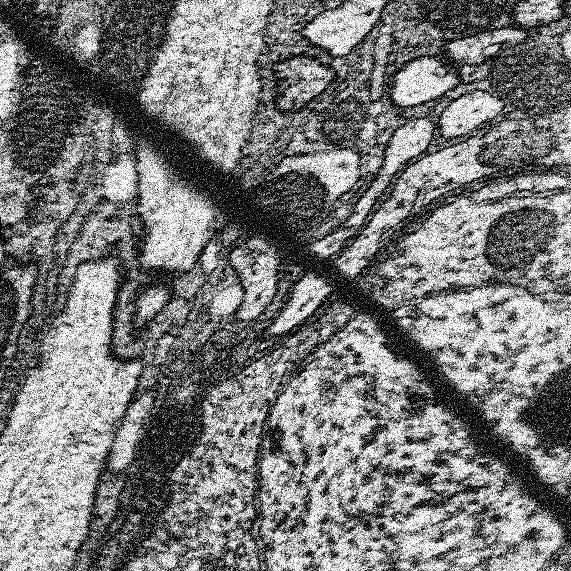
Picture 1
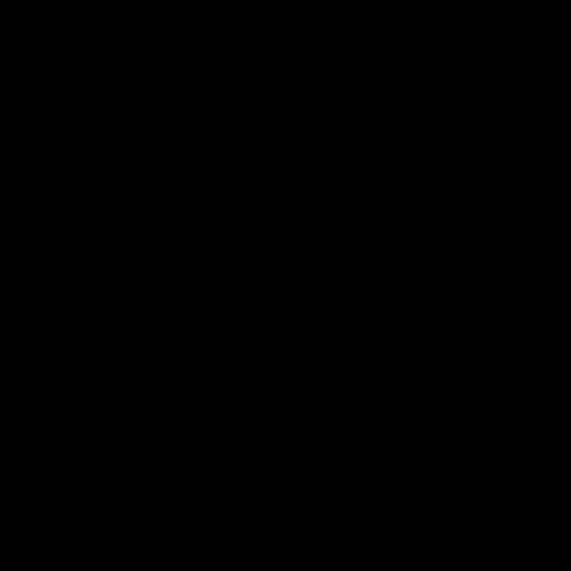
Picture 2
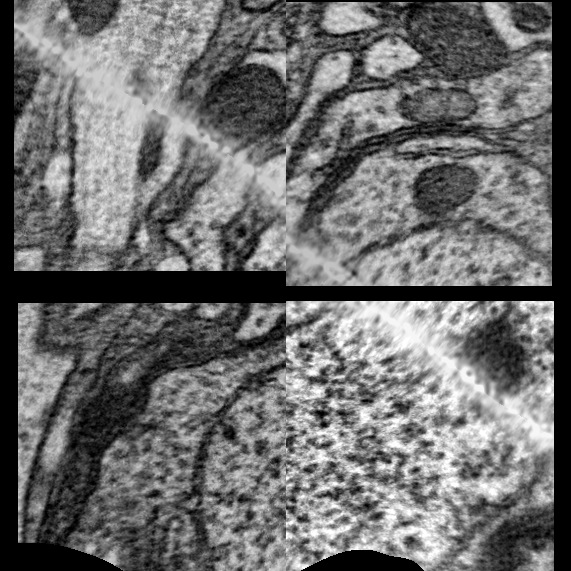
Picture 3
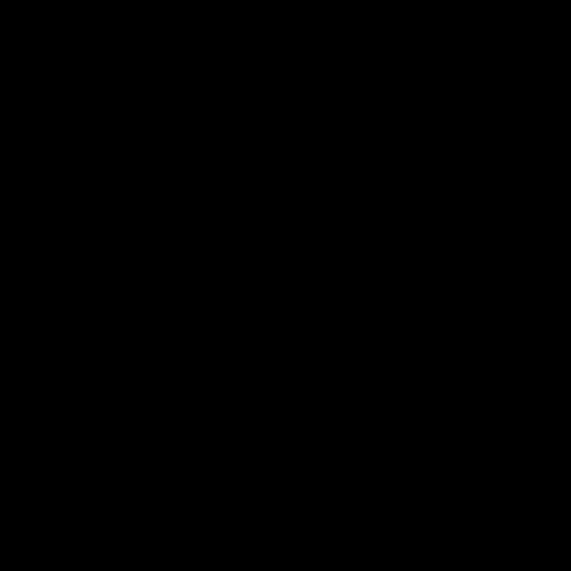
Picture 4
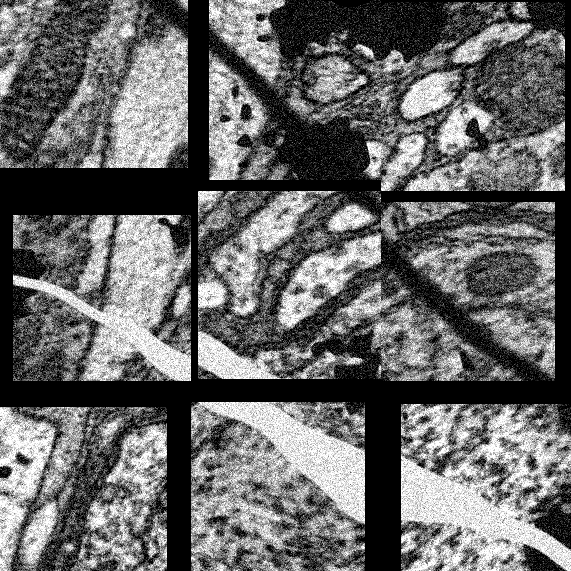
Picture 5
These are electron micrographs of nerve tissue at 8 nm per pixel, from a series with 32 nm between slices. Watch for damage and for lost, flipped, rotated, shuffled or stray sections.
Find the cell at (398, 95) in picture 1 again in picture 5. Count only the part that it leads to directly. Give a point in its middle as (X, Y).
(428, 95)

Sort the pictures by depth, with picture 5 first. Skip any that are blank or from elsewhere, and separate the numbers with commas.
5, 3, 1

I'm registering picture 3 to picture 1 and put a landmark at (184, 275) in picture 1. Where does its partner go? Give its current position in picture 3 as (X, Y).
(119, 249)

